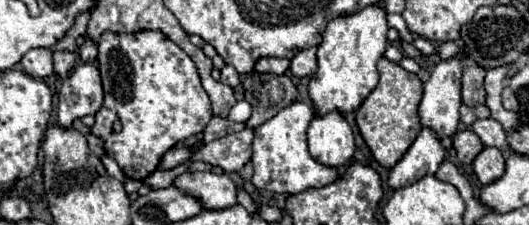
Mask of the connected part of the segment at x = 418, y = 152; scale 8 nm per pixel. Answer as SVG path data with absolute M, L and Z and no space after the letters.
M422 128L416 142L410 146L410 150L402 156L402 160L392 168L388 186L398 190L400 186L414 184L426 174L434 174L438 166L444 160L446 150L440 144L440 138L434 130Z

